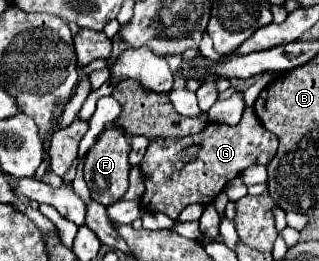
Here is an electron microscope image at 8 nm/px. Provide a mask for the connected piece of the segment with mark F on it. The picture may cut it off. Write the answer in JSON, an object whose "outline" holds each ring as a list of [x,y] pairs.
{"outline":[[[109,124],[101,136],[97,138],[97,142],[91,146],[91,150],[85,154],[85,166],[83,166],[83,178],[91,190],[91,196],[95,202],[103,204],[103,206],[109,206],[117,200],[123,198],[123,194],[127,192],[127,176],[129,176],[129,170],[131,170],[131,164],[127,160],[129,156],[129,150],[131,150],[131,142],[129,138],[125,136],[123,128],[115,128],[115,124]]]}

